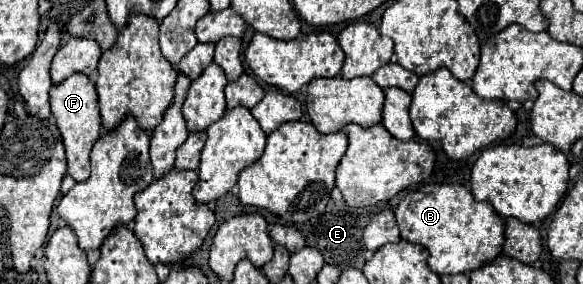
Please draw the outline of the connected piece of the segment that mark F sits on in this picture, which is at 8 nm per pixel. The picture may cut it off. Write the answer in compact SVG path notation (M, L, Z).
M73 73L61 83L53 85L51 91L51 113L57 119L57 127L63 137L65 153L67 153L67 173L75 181L85 181L89 177L89 153L97 137L101 135L101 115L97 105L97 89L95 83L85 73Z

